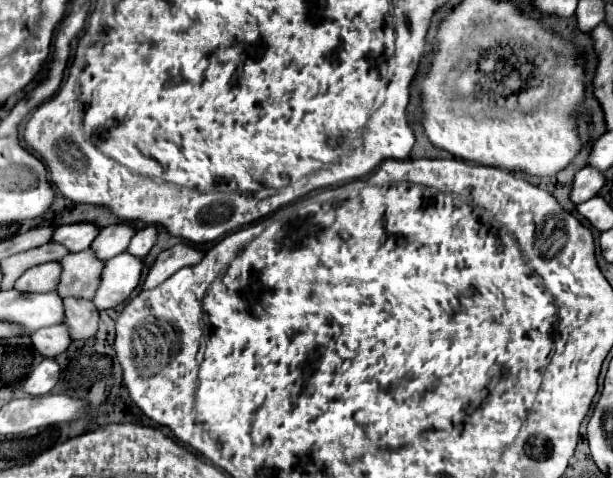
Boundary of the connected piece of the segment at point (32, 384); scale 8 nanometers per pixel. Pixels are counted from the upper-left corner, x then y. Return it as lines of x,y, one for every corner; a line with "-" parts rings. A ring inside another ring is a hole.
44,359
38,367
32,369
32,373
22,381
22,391
26,395
38,397
46,395
60,379
60,365
54,359

